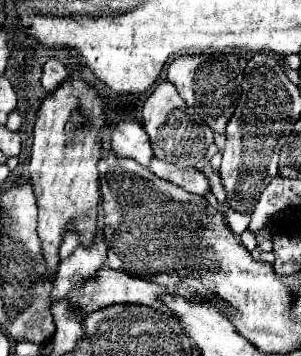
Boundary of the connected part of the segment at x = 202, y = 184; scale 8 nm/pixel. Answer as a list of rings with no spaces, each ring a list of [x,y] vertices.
[[[153,158],[149,170],[151,170],[155,176],[165,178],[165,180],[169,180],[169,182],[173,182],[173,184],[185,188],[185,190],[191,192],[191,194],[201,194],[201,196],[205,196],[205,194],[211,192],[209,178],[207,178],[203,172],[199,172],[197,168],[185,168],[185,170],[183,170],[183,168],[177,168],[177,166],[169,164],[169,162],[161,162],[159,158]]]

